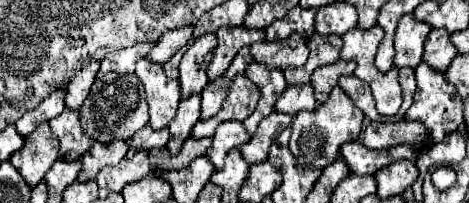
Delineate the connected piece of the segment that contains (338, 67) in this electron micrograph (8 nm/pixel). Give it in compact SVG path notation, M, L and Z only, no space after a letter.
M337 60L329 66L323 66L319 70L313 72L311 76L311 86L315 92L315 100L319 104L323 104L329 98L331 88L337 84L337 78L343 74L353 74L355 70L355 62L345 62L345 60Z

